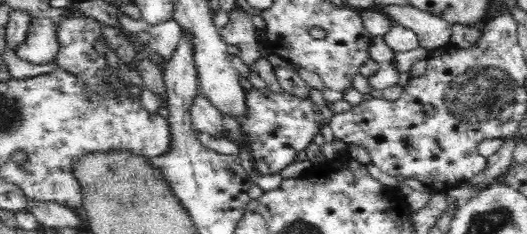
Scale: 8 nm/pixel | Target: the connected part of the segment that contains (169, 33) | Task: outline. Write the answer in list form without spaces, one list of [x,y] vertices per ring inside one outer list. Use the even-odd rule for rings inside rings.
[[[170,19],[167,22],[150,26],[148,32],[150,34],[149,48],[162,56],[162,66],[166,70],[174,50],[181,44],[184,31],[176,20]]]

